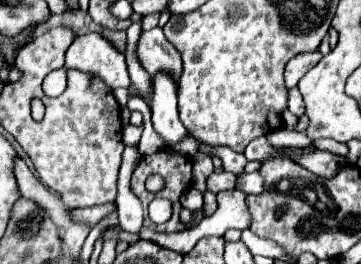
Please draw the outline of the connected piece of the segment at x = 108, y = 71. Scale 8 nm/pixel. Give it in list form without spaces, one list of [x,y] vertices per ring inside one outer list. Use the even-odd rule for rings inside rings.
[[[89,32],[75,38],[71,48],[67,50],[67,68],[93,72],[101,76],[103,82],[113,90],[131,84],[127,74],[125,54],[121,54],[99,32]]]

